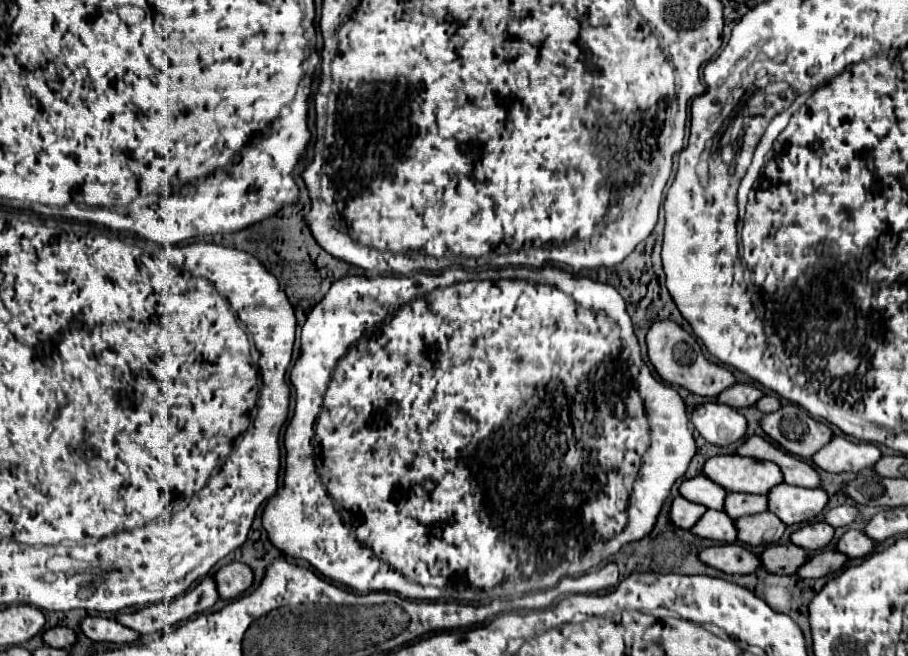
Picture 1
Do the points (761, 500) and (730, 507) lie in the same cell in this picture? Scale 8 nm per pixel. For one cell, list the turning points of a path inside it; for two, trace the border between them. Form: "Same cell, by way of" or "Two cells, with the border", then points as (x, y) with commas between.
Same cell, by way of (733, 510)

